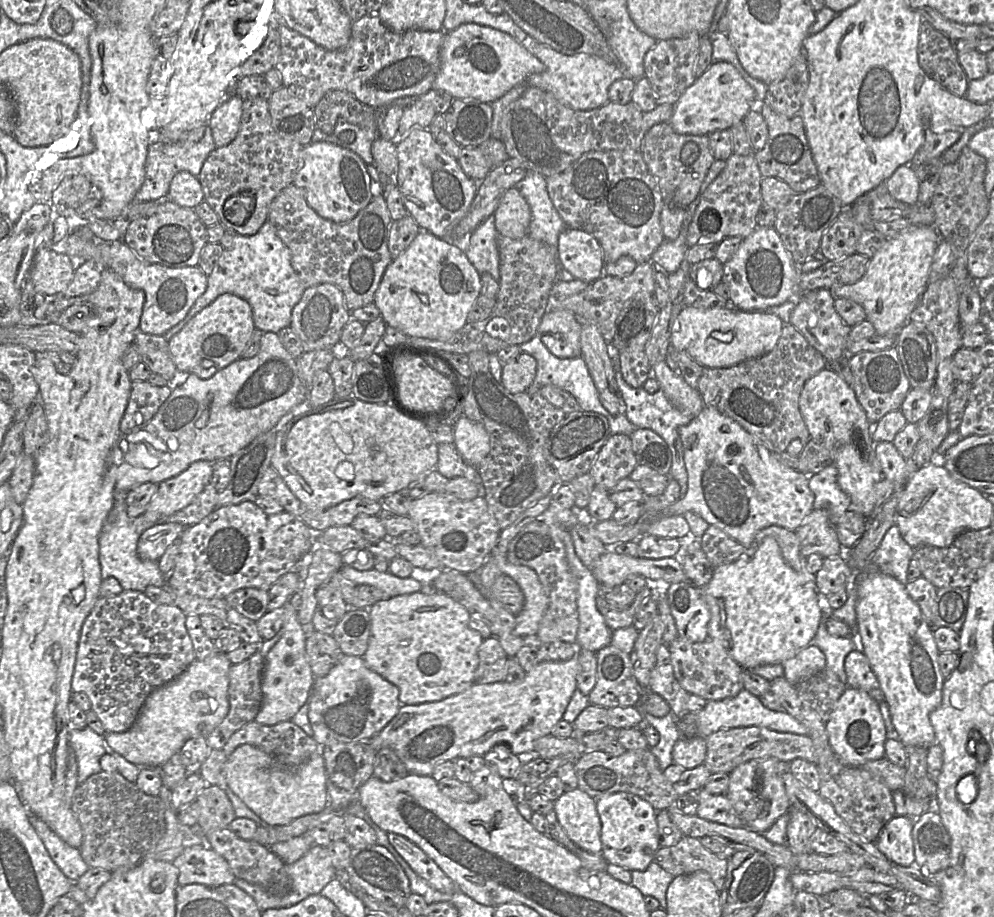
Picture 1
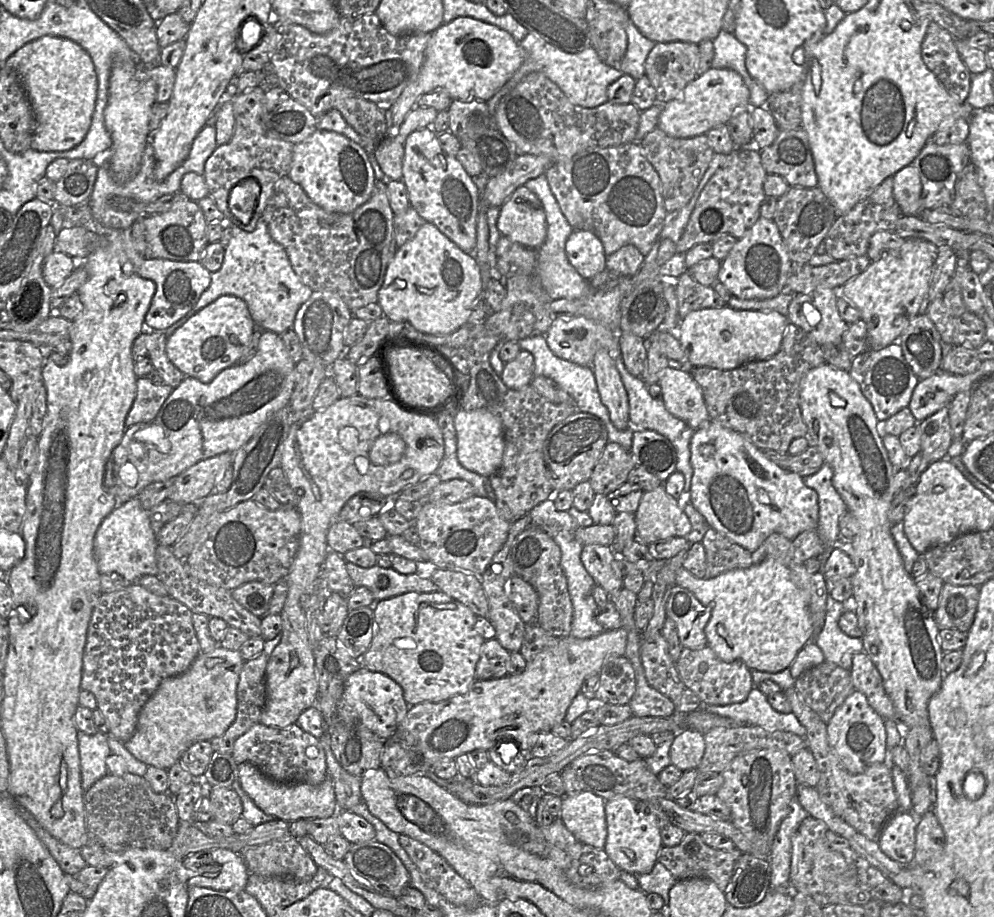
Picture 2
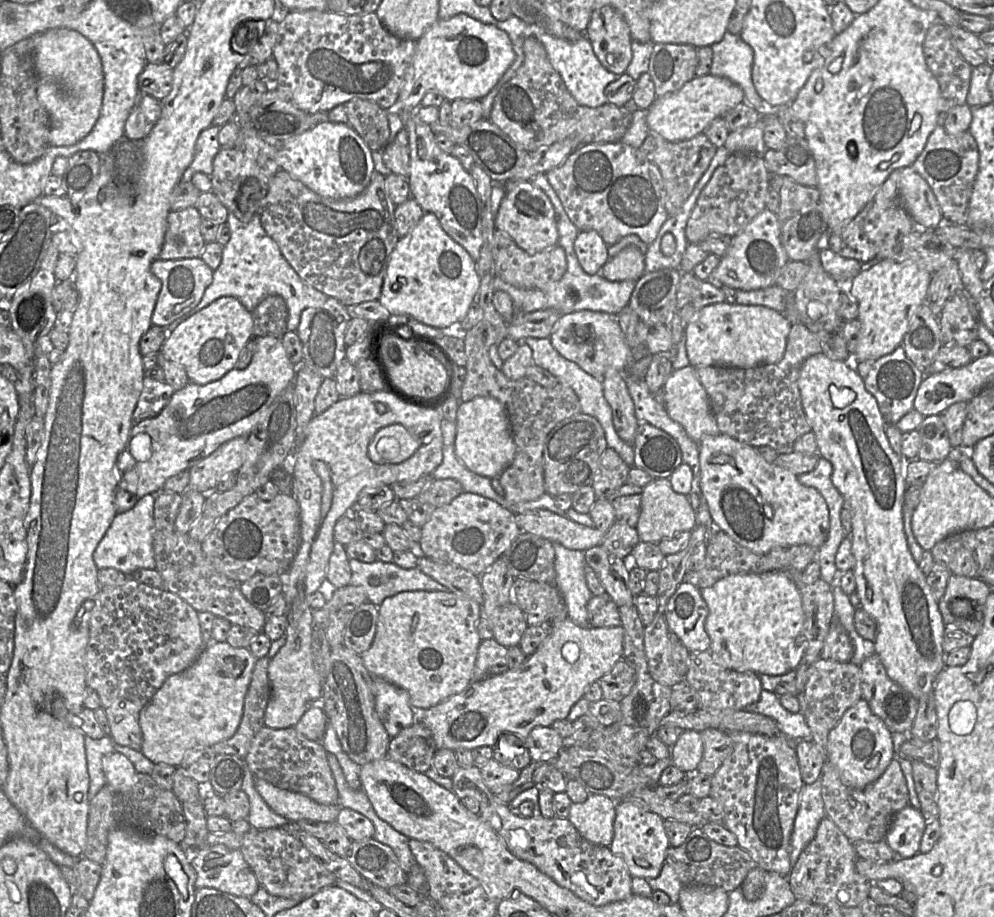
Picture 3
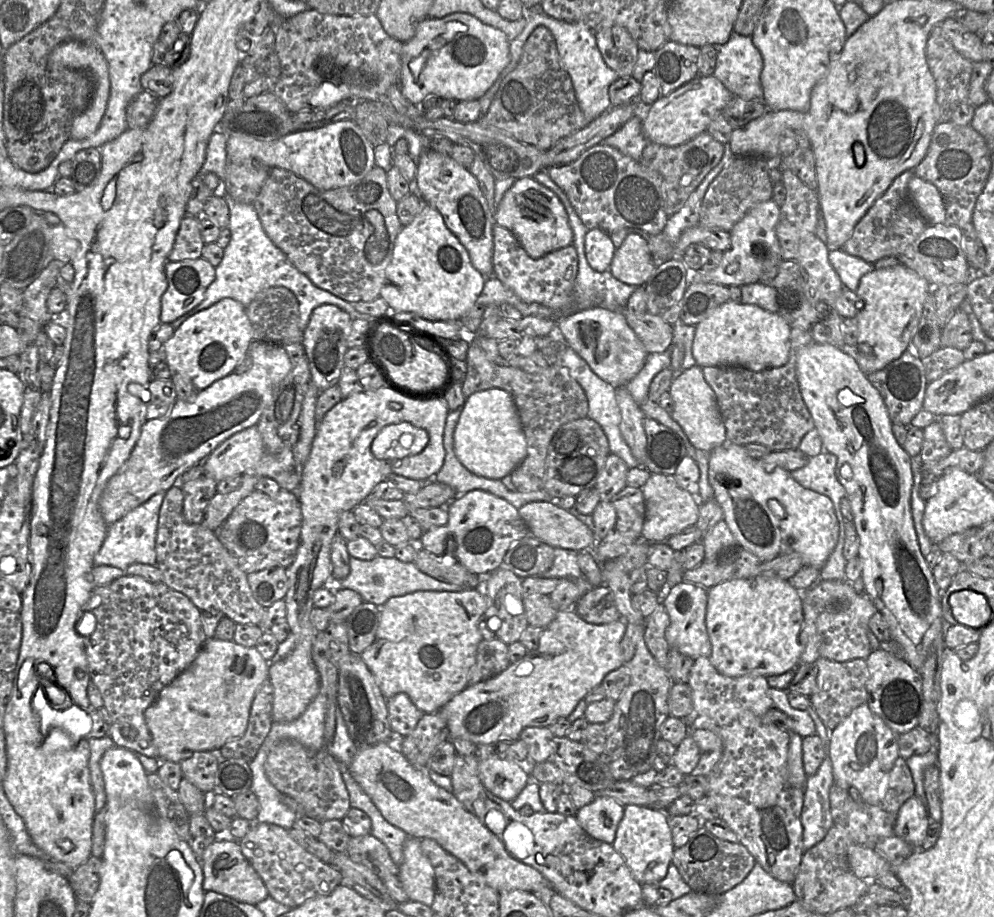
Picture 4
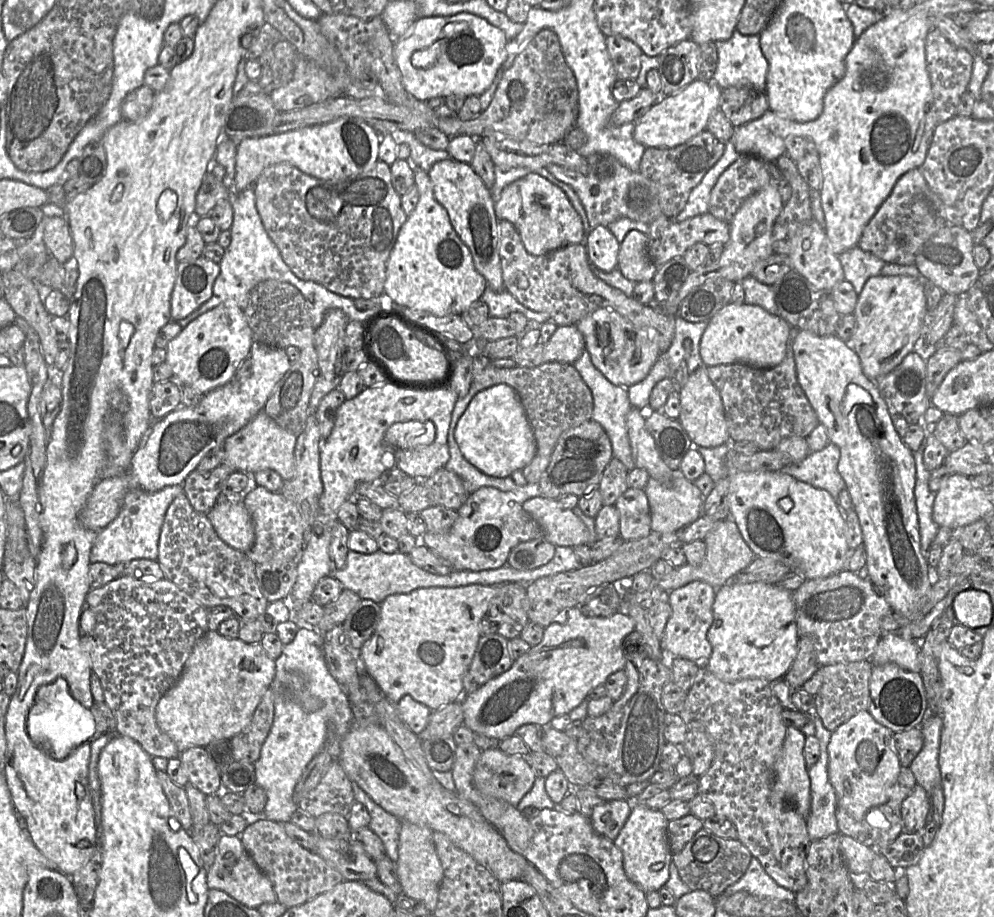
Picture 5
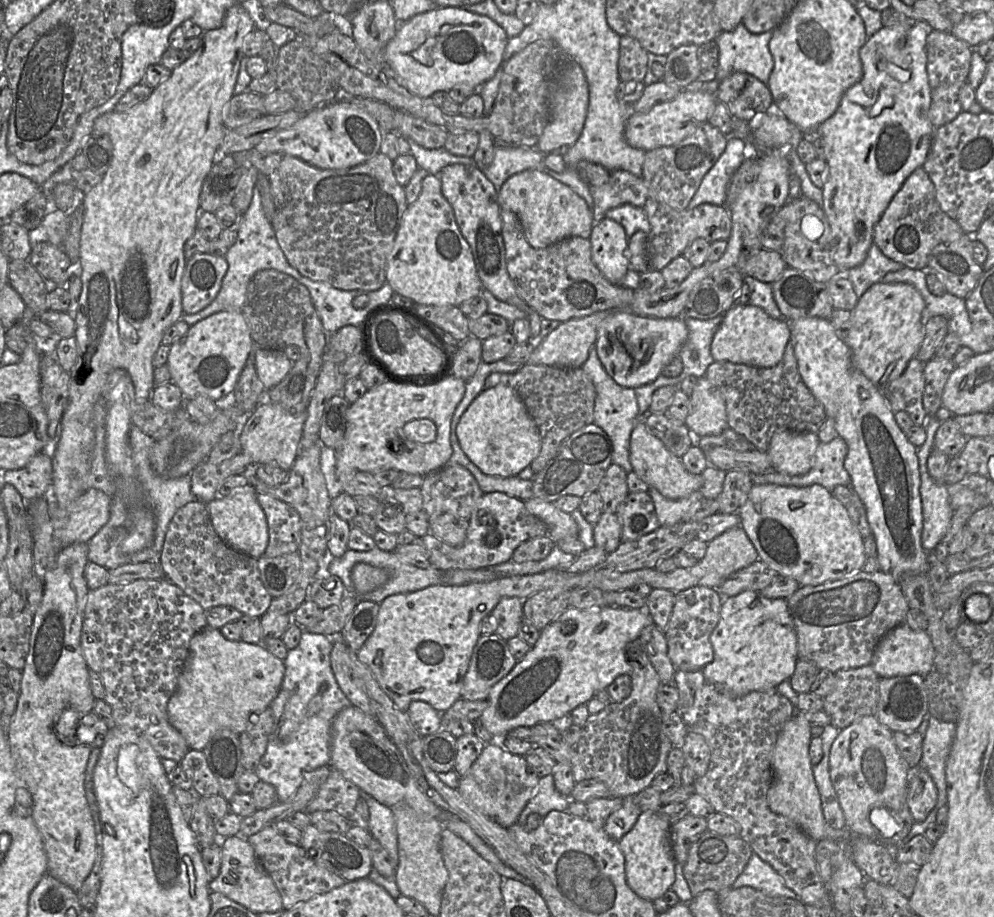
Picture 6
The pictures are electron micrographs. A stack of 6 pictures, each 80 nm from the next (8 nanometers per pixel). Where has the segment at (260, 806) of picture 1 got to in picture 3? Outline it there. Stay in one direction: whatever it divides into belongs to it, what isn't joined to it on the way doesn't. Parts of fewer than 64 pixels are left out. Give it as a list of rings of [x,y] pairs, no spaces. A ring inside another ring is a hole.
[[[255,778],[255,788],[268,806],[288,821],[310,819],[334,822],[340,813],[339,805],[317,803],[305,794],[276,787],[268,781]]]

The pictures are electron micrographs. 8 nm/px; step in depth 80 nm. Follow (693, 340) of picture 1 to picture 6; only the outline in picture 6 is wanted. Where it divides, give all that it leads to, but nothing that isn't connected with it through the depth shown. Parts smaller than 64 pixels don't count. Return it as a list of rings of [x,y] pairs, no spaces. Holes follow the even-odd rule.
[[[734,305],[724,315],[711,343],[711,354],[715,362],[728,361],[751,367],[771,368],[777,365],[791,340],[791,328],[785,319],[774,319],[762,308]]]

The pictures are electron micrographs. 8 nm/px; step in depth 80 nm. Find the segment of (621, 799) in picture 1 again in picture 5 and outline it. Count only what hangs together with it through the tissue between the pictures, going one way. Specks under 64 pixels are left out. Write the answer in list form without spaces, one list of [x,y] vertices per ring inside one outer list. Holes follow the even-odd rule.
[[[633,805],[627,821],[613,841],[622,852],[627,877],[645,892],[659,891],[669,879],[673,852],[668,842],[668,823],[661,810]]]

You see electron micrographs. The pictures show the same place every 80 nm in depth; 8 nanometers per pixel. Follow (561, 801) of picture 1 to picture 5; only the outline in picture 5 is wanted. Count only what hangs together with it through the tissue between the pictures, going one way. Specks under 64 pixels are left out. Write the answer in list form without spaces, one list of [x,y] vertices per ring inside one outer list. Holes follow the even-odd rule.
[[[610,800],[593,809],[590,821],[596,832],[614,841],[619,835],[631,810],[632,802],[628,800]]]

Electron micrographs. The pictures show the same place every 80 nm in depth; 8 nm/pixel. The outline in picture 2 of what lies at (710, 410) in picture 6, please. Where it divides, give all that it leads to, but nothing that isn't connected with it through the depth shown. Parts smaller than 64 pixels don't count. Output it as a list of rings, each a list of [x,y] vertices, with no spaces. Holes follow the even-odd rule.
[[[668,366],[658,374],[658,384],[668,412],[690,428],[696,430],[710,420],[702,390],[690,371]]]

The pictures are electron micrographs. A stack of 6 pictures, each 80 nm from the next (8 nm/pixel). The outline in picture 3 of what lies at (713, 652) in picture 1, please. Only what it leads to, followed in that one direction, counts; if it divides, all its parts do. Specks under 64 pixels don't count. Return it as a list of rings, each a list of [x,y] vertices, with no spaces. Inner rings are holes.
[[[710,650],[690,653],[689,666],[684,681],[697,692],[699,708],[706,710],[745,710],[747,706],[759,700],[763,690],[757,673],[737,672],[724,668],[715,661]]]

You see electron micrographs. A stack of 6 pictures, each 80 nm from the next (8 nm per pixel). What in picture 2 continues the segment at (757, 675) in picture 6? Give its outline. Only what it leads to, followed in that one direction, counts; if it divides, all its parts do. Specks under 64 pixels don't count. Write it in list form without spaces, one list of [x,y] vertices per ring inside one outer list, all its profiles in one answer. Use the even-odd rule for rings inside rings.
[[[771,556],[757,565],[710,579],[698,578],[682,566],[676,573],[676,584],[688,588],[710,608],[711,617],[705,627],[707,643],[724,662],[739,661],[750,670],[780,672],[789,668],[798,652],[814,638],[809,594]]]

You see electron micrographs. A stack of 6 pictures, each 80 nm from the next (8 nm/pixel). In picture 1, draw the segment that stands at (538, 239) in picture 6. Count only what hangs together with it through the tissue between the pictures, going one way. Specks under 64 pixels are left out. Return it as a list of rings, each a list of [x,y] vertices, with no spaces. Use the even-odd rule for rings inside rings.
[[[516,187],[505,191],[493,216],[495,228],[500,236],[520,239],[528,235],[531,212]]]

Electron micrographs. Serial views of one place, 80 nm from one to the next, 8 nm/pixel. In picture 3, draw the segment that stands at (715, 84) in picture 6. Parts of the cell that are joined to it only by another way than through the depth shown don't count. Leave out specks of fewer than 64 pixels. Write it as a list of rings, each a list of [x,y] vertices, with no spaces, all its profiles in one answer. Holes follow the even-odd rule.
[[[728,31],[720,42],[714,43],[711,47],[713,62],[710,74],[727,78],[740,86],[744,92],[745,101],[764,115],[768,107],[757,93],[752,80],[754,60],[752,47],[739,35]]]

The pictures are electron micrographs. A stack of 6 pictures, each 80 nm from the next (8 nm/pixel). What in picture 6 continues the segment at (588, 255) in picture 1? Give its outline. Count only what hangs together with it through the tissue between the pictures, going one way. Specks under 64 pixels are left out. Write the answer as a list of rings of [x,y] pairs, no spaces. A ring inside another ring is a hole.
[[[607,217],[592,228],[589,237],[592,261],[612,284],[620,285],[629,271],[628,240],[623,226]]]

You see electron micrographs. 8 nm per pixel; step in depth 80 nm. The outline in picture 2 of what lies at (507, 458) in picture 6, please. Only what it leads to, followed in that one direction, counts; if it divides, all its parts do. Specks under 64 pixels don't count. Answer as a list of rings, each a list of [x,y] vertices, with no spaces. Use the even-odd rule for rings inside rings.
[[[484,409],[458,410],[454,416],[457,458],[466,469],[482,476],[491,476],[501,465],[505,441],[500,419]]]

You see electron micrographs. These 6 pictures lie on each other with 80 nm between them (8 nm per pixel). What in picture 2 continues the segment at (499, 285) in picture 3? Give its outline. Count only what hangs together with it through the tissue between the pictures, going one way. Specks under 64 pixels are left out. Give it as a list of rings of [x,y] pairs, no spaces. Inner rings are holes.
[[[545,174],[528,180],[524,186],[538,197],[545,212],[547,232],[545,241],[537,249],[535,274],[537,274],[540,280],[547,303],[558,299],[578,299],[591,294],[595,288],[591,287],[589,280],[582,278],[578,274],[566,257],[565,243],[574,229],[561,212]]]

